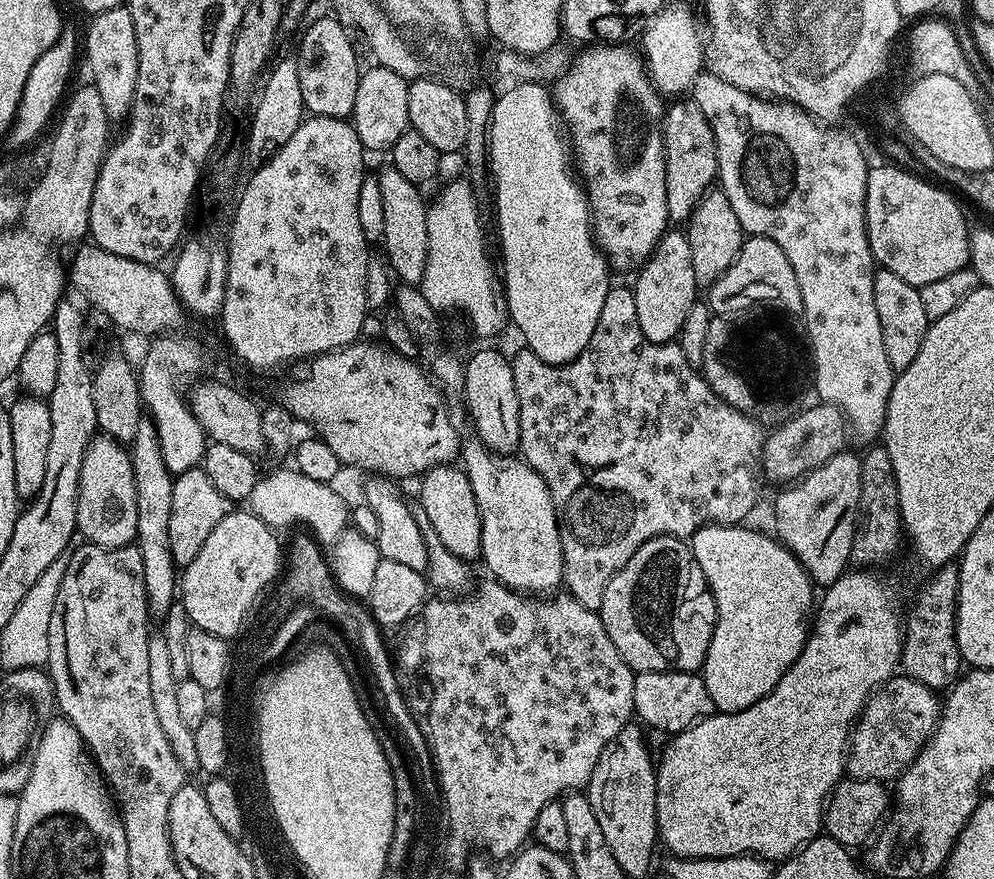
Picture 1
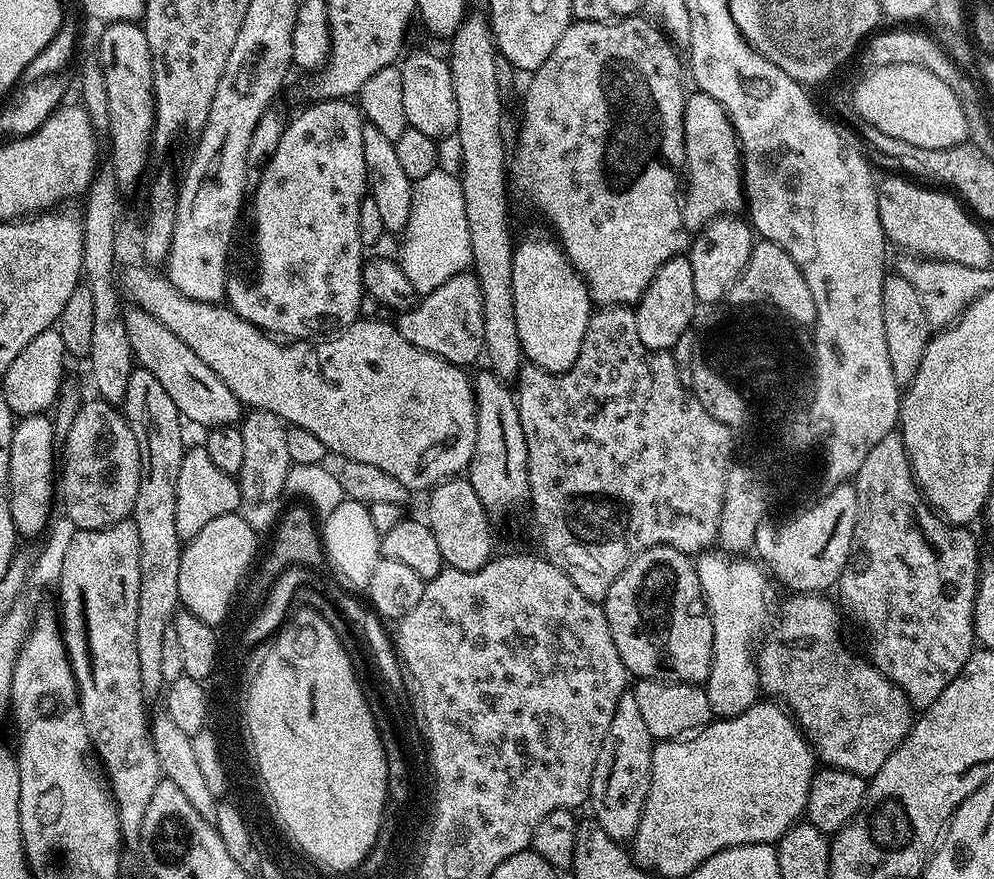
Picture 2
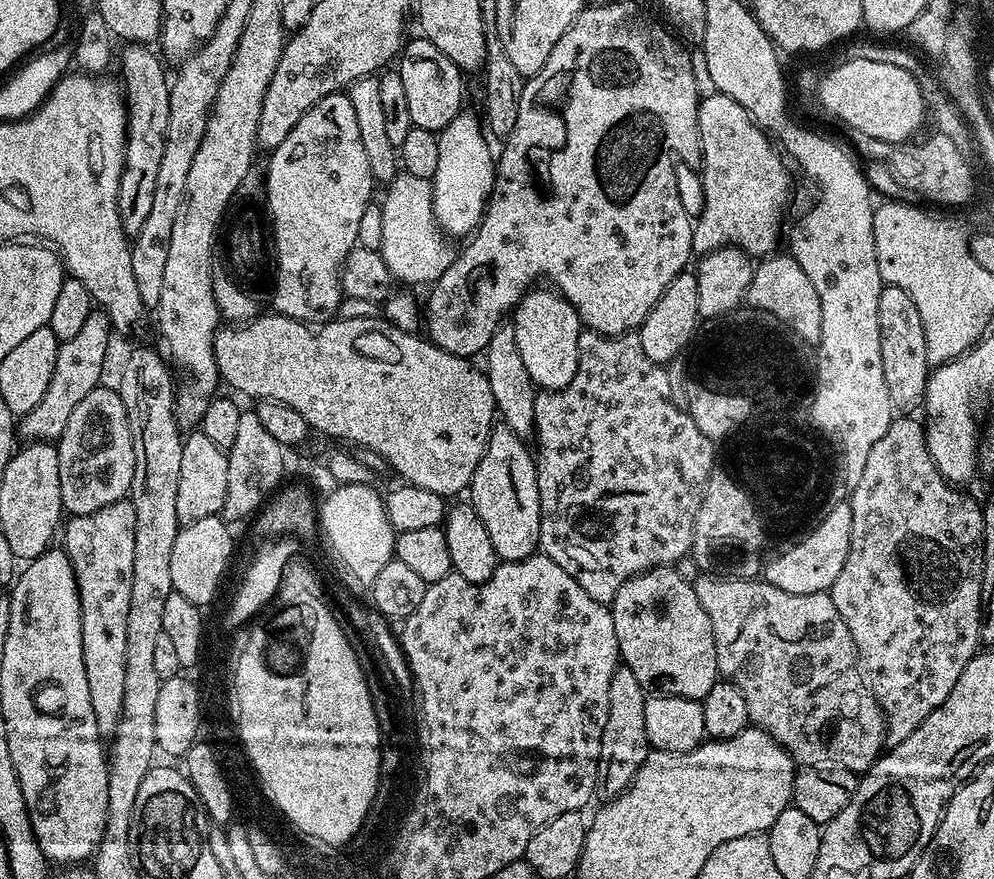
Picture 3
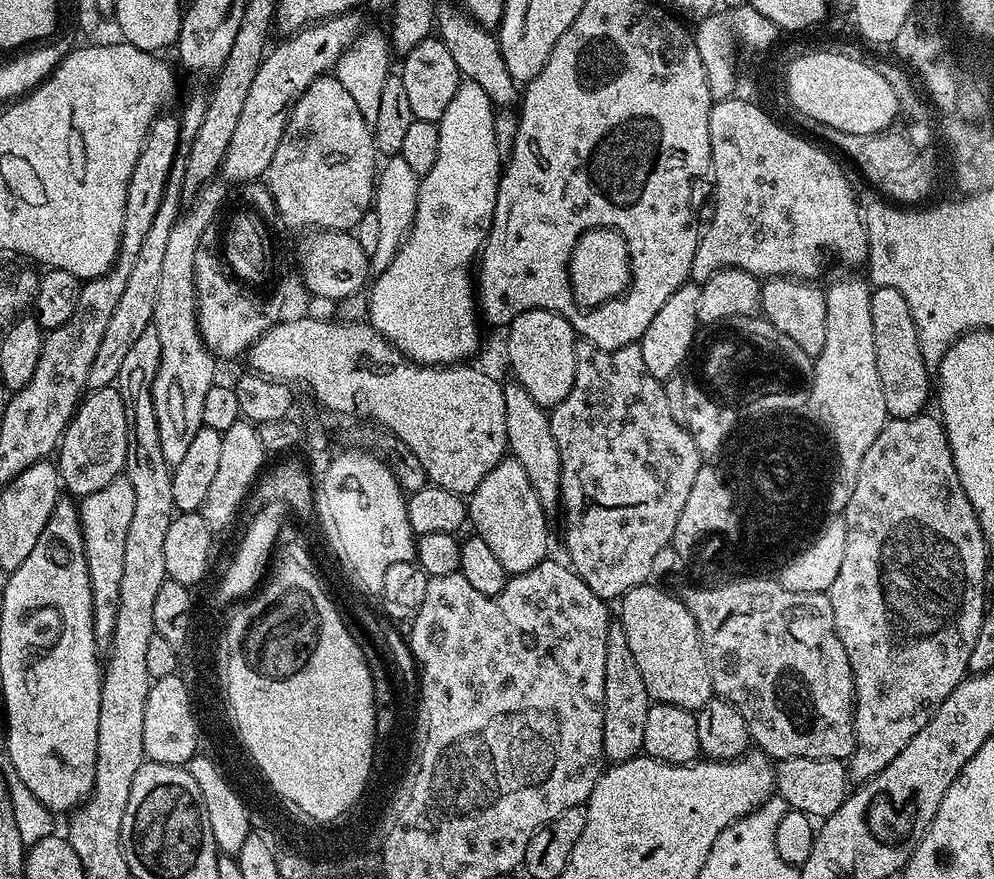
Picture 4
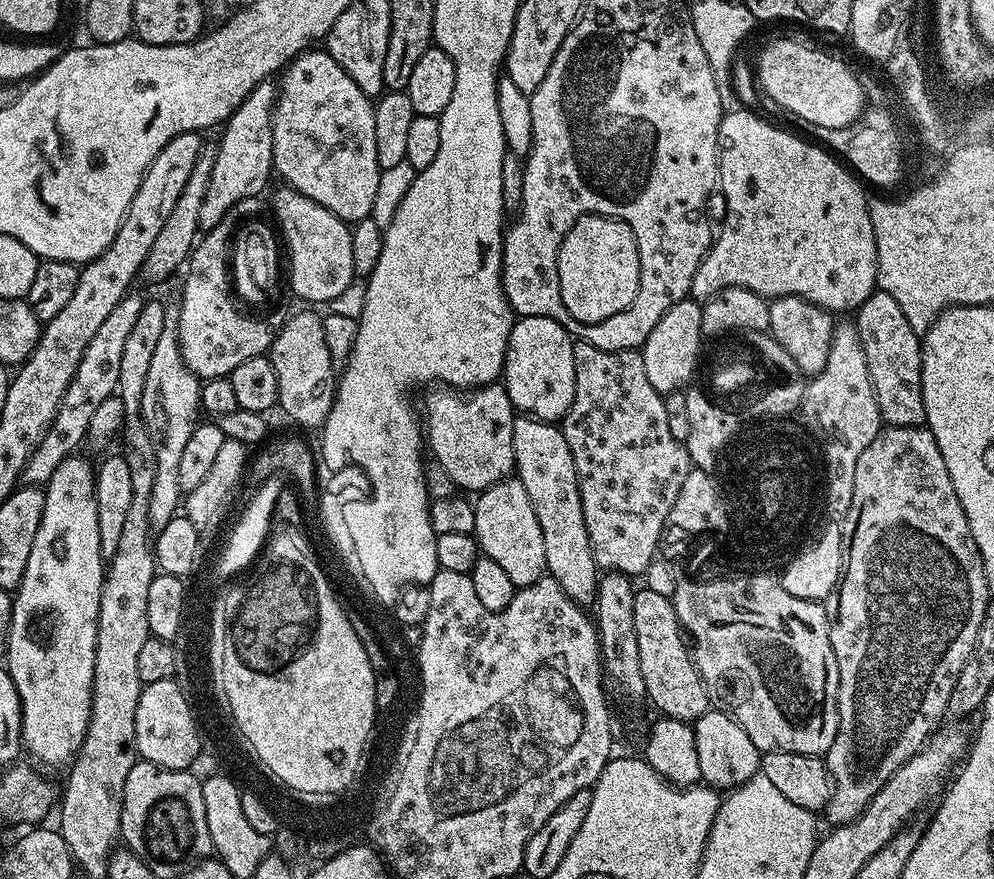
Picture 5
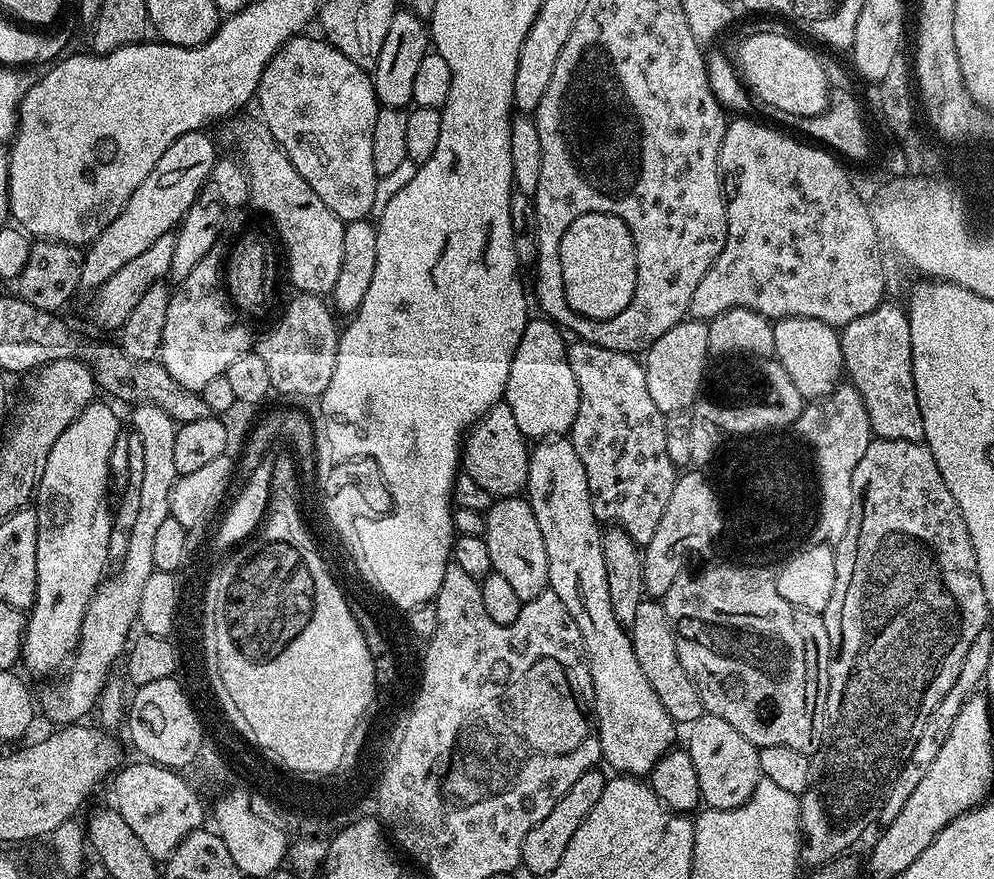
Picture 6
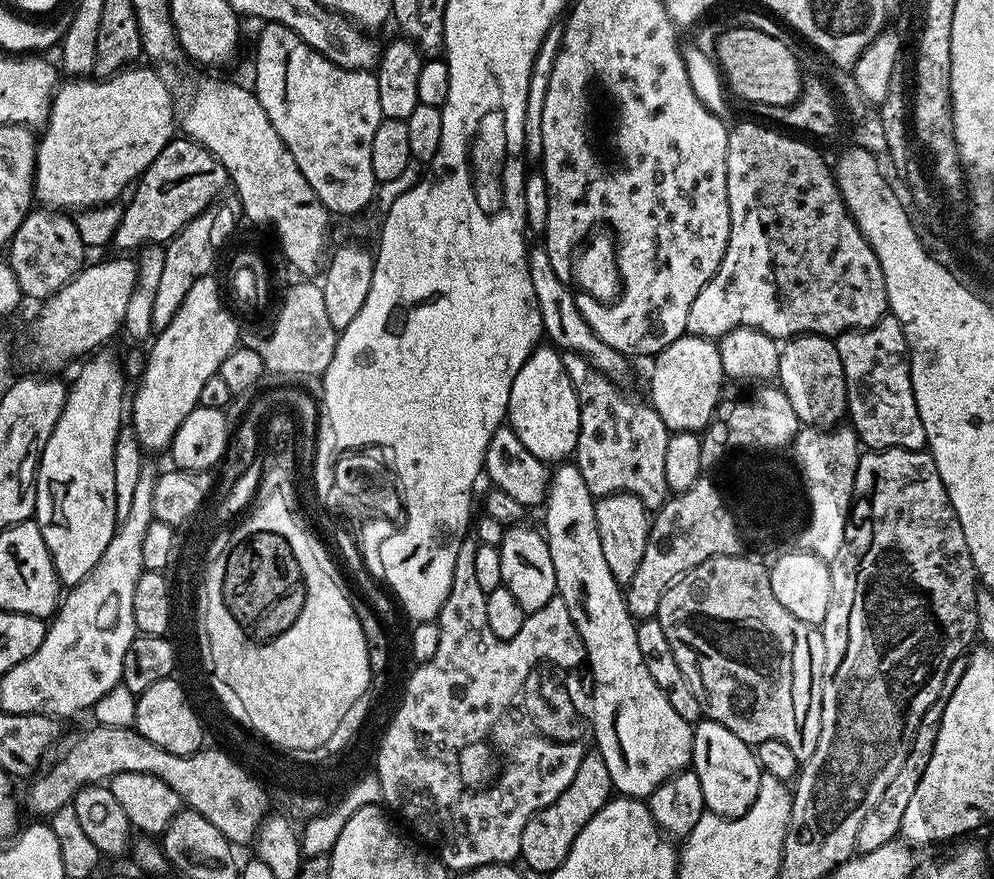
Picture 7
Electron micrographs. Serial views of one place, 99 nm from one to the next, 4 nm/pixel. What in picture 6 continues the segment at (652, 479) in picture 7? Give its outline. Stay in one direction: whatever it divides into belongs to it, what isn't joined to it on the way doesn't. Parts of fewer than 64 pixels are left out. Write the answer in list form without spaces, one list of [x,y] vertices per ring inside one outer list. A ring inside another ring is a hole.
[[[576,338],[573,341],[568,344],[568,361],[570,370],[574,370],[574,378],[578,382],[580,401],[578,402],[578,414],[572,423],[570,439],[578,458],[582,458],[582,470],[586,470],[586,482],[590,486],[590,502],[594,506],[594,514],[597,520],[605,525],[621,528],[637,546],[643,546],[650,542],[650,538],[654,538],[654,530],[658,530],[658,521],[661,520],[662,513],[666,511],[666,502],[670,502],[670,494],[674,494],[678,475],[676,465],[670,462],[670,454],[666,454],[665,413],[660,412],[658,406],[654,406],[654,398],[650,398],[650,390],[646,386],[643,363],[633,353],[610,350],[606,346],[598,346],[589,340]]]

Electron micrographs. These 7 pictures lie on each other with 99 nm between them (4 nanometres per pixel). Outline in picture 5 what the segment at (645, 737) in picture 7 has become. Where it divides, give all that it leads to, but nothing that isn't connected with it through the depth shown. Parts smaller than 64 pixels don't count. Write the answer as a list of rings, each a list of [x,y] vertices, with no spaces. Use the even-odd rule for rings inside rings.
[[[517,415],[514,422],[515,475],[530,494],[530,506],[538,514],[542,538],[546,542],[546,572],[553,576],[581,606],[588,606],[596,599],[598,569],[590,550],[586,534],[586,518],[582,518],[582,494],[570,446],[566,446],[563,431],[555,423],[535,420],[533,416]]]

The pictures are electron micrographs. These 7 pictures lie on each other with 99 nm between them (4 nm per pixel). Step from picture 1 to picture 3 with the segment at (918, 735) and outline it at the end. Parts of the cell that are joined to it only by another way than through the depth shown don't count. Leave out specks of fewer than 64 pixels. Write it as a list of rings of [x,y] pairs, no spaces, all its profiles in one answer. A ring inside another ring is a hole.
[[[700,574],[697,577],[694,580],[694,587],[698,594],[698,602],[702,602],[702,610],[706,610],[710,618],[710,626],[714,630],[718,673],[727,683],[740,691],[742,698],[746,698],[749,721],[766,734],[773,736],[792,755],[797,765],[805,768],[845,768],[857,774],[867,772],[869,766],[886,748],[884,711],[880,709],[880,703],[873,698],[864,673],[860,671],[860,662],[856,658],[856,647],[850,638],[850,630],[846,622],[842,622],[842,614],[838,614],[838,606],[834,606],[831,595],[828,592],[786,594],[786,590],[778,590],[778,586],[768,583],[763,578],[717,578],[712,574]]]

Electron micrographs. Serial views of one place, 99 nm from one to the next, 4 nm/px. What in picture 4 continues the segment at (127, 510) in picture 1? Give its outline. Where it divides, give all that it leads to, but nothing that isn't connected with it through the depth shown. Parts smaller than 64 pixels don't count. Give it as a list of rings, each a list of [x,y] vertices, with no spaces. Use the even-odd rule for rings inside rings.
[[[112,385],[93,389],[81,401],[64,431],[58,457],[56,465],[60,471],[61,485],[69,495],[76,498],[89,496],[95,490],[102,489],[125,471],[128,458],[128,423],[119,388]]]

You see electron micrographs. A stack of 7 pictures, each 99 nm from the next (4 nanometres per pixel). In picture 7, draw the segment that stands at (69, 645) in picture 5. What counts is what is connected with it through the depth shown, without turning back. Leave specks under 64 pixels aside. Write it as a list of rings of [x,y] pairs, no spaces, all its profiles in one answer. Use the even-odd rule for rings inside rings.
[[[104,354],[89,355],[79,365],[80,373],[76,381],[71,381],[66,406],[42,450],[36,471],[34,519],[42,530],[42,538],[46,538],[54,570],[64,586],[82,582],[94,570],[98,558],[110,546],[118,523],[114,502],[114,446],[122,431],[120,419],[126,416],[126,373],[119,359],[100,355]]]

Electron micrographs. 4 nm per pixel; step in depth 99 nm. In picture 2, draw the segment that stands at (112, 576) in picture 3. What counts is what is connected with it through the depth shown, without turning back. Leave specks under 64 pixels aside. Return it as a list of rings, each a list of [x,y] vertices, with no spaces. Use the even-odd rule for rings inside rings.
[[[127,518],[116,525],[106,526],[104,529],[82,529],[74,534],[70,546],[66,549],[66,558],[62,558],[62,574],[58,581],[60,588],[60,608],[58,607],[58,619],[64,634],[64,645],[70,658],[72,673],[76,679],[76,688],[80,692],[80,709],[82,710],[82,722],[86,722],[86,734],[88,743],[98,755],[104,759],[103,771],[108,777],[108,783],[112,786],[112,794],[116,797],[116,808],[120,812],[120,834],[125,845],[139,845],[140,831],[146,818],[146,806],[150,806],[150,798],[154,798],[154,790],[160,785],[162,771],[160,759],[155,752],[150,735],[150,709],[148,710],[146,697],[142,690],[142,670],[138,670],[138,586],[140,585],[140,547],[138,546],[138,526]]]

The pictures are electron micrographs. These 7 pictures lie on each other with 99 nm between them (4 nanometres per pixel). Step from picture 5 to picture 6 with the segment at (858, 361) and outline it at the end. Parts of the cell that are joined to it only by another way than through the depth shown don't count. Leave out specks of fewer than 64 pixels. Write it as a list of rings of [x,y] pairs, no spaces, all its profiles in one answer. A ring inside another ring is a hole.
[[[851,382],[837,384],[829,396],[803,405],[794,423],[794,430],[814,457],[814,475],[818,481],[815,535],[824,542],[838,542],[846,534],[846,526],[850,526],[850,514],[854,506],[854,470],[862,454],[866,454],[866,446],[870,446],[874,439],[862,394],[858,394]]]

